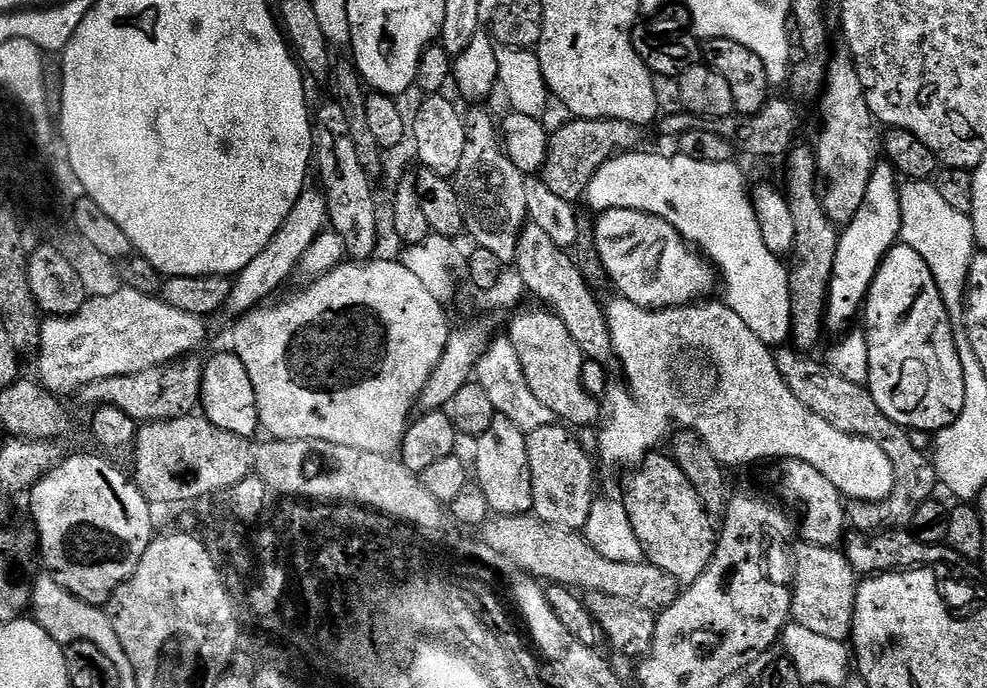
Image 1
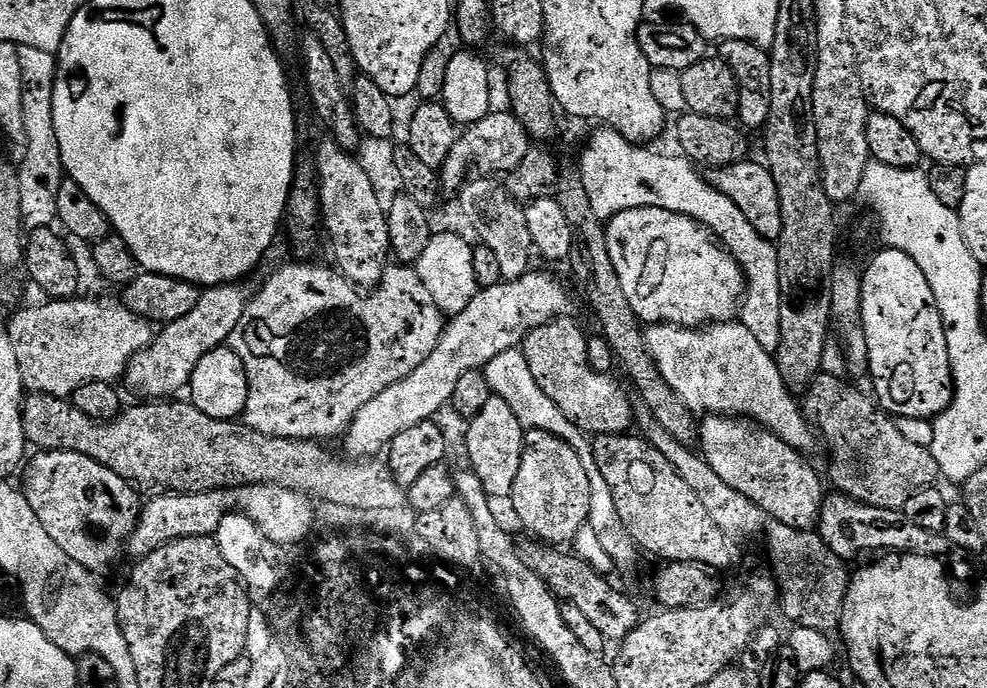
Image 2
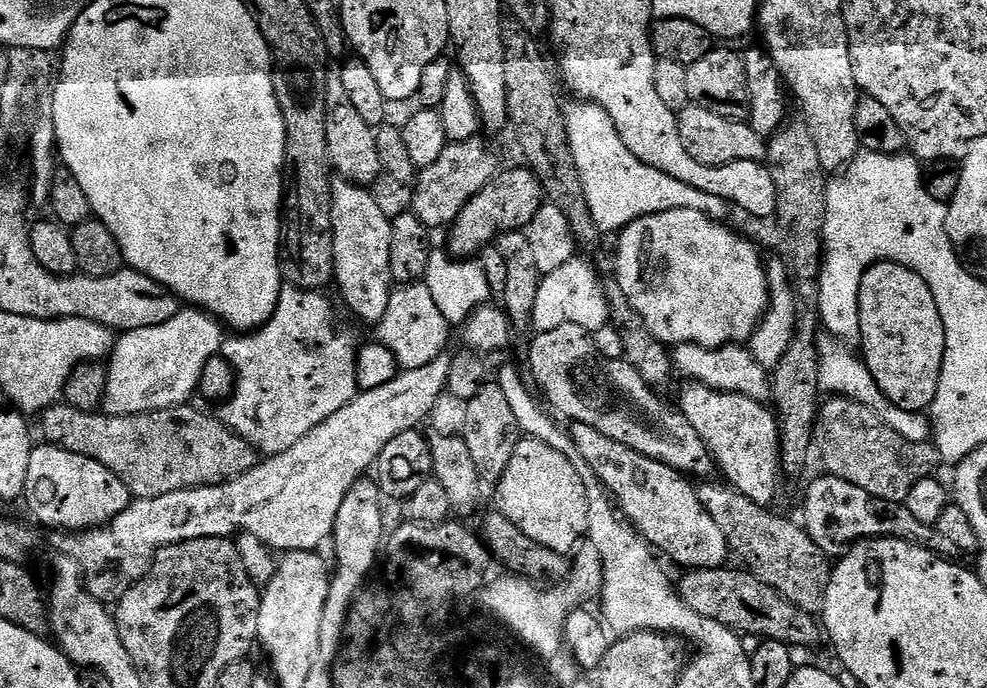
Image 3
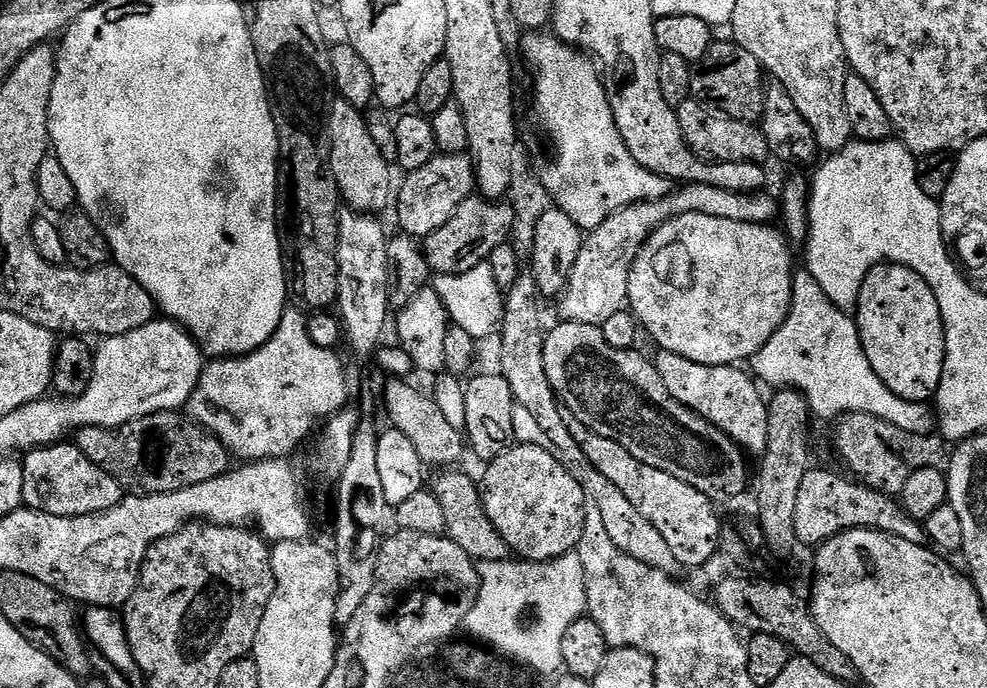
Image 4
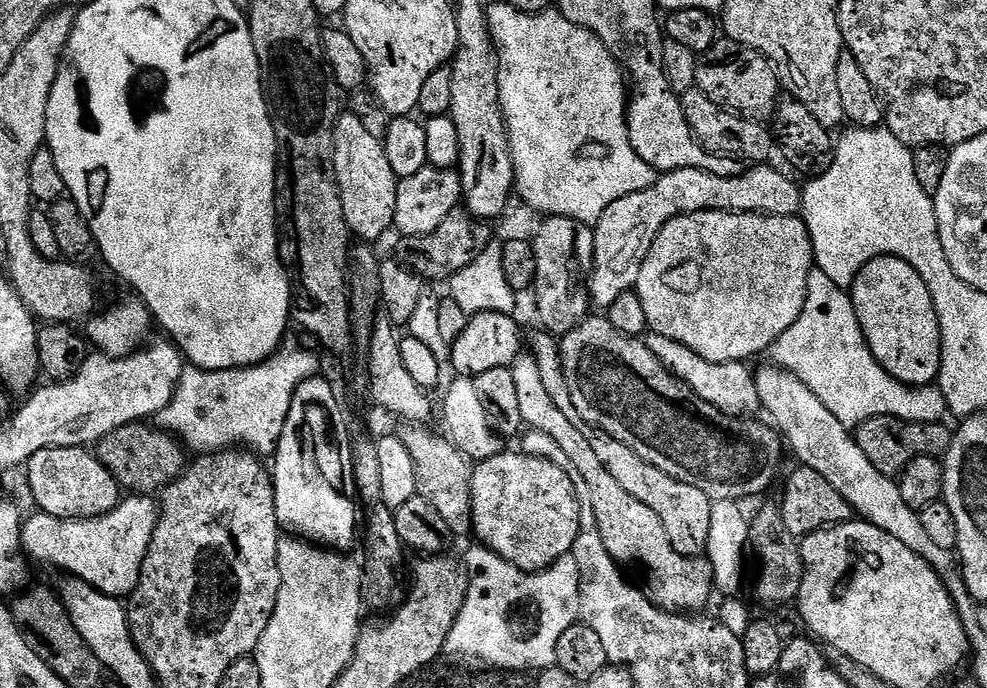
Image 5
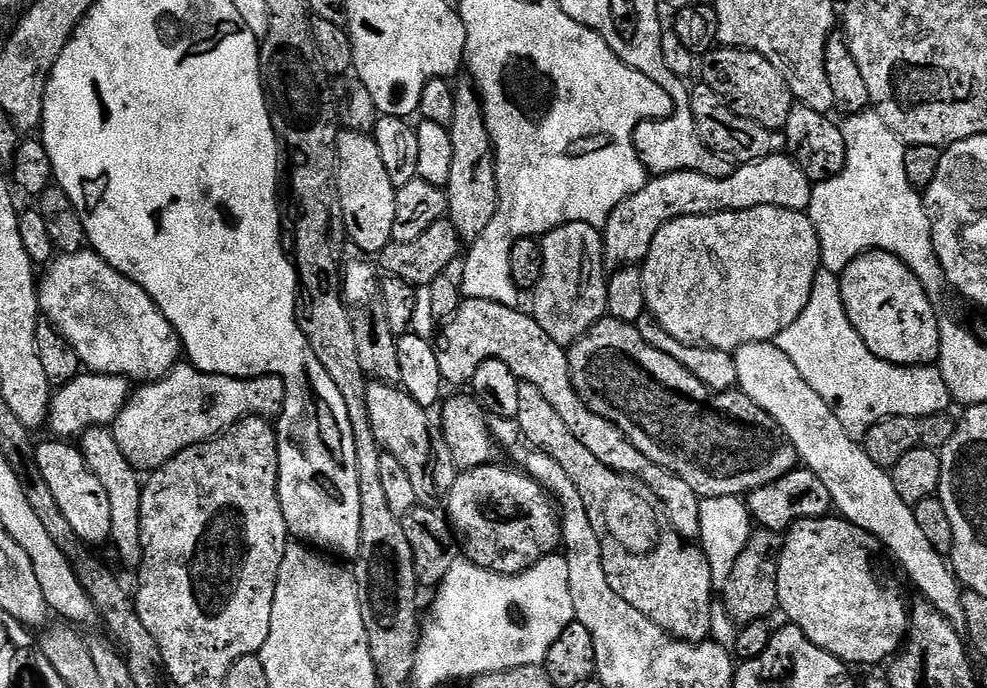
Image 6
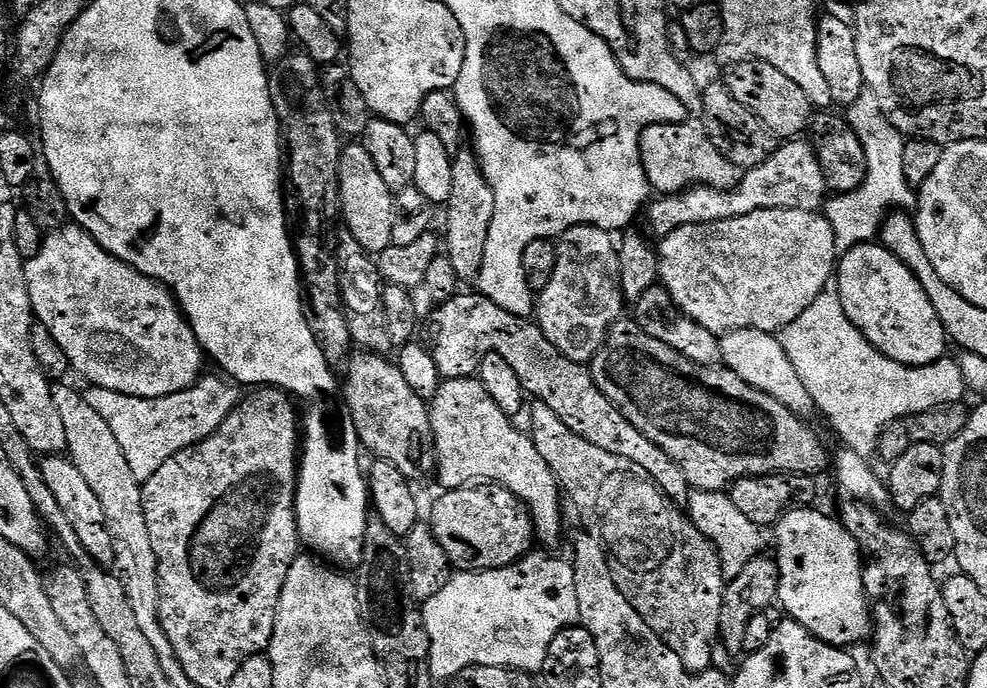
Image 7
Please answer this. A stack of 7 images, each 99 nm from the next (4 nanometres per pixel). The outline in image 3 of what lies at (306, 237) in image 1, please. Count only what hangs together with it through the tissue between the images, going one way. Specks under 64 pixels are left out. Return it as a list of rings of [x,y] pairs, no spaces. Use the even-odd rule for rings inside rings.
[[[181,307],[170,322],[162,326],[146,326],[142,330],[125,332],[112,345],[112,355],[107,357],[108,381],[102,405],[109,416],[133,416],[143,412],[157,412],[163,408],[179,408],[187,405],[192,395],[197,395],[202,372],[212,356],[221,351],[226,339],[225,329],[215,316],[199,308]]]

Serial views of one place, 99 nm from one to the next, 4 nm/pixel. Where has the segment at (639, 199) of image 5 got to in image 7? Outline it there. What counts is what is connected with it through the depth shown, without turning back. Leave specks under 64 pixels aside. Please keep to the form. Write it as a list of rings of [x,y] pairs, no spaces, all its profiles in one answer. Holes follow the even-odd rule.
[[[784,142],[776,149],[776,153],[769,160],[762,162],[756,168],[747,169],[740,180],[732,188],[705,188],[693,186],[682,192],[661,195],[660,200],[653,199],[647,205],[648,224],[652,227],[651,235],[656,238],[668,236],[687,224],[705,224],[706,222],[722,222],[726,218],[742,218],[742,214],[754,214],[763,208],[785,208],[786,210],[806,210],[807,212],[820,212],[826,203],[829,186],[824,181],[820,158],[815,148],[808,142]]]

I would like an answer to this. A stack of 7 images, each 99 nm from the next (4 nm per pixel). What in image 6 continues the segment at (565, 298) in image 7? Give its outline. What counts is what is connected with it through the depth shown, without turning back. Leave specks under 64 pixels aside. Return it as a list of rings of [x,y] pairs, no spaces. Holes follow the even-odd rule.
[[[568,222],[542,237],[542,278],[531,293],[530,315],[554,342],[571,346],[592,331],[608,311],[608,276],[601,229],[586,222]]]

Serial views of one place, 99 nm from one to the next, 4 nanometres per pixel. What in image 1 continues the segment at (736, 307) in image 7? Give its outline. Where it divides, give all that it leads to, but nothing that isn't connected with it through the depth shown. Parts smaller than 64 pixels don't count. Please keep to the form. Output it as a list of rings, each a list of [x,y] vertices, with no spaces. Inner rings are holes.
[[[610,208],[599,213],[596,220],[596,250],[604,262],[621,297],[643,308],[681,308],[703,301],[718,288],[718,273],[711,263],[683,236],[657,216],[629,208]]]

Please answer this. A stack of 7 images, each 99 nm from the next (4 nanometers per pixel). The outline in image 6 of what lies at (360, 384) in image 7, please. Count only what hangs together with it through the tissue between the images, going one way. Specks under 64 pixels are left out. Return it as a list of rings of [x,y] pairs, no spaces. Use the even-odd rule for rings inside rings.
[[[372,382],[368,385],[366,406],[370,410],[370,422],[374,438],[387,455],[398,458],[414,486],[417,505],[436,508],[447,501],[454,486],[458,469],[446,446],[444,431],[439,423],[431,420],[429,409],[423,408],[408,396],[404,388],[392,382]]]

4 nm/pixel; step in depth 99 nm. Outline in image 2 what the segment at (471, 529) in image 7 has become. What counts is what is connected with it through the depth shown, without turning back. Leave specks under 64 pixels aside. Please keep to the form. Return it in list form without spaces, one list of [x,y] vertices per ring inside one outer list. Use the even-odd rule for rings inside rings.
[[[525,431],[522,466],[510,497],[516,516],[537,541],[549,546],[568,546],[588,523],[590,514],[590,474],[571,443],[549,432]]]

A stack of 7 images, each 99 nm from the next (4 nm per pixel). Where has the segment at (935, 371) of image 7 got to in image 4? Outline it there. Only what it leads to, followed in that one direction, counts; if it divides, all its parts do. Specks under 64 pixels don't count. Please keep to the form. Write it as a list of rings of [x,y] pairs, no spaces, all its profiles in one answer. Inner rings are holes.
[[[819,290],[811,291],[793,291],[791,318],[785,320],[770,342],[758,350],[758,354],[752,356],[751,375],[761,385],[769,384],[772,390],[794,388],[803,393],[817,421],[832,422],[845,412],[861,412],[874,414],[885,425],[902,432],[931,433],[934,420],[928,417],[927,407],[915,404],[913,400],[903,400],[885,386],[878,374],[874,374],[874,366],[870,366],[870,358],[866,358],[855,319],[832,304],[826,294]],[[827,309],[828,313],[821,318],[820,324],[794,322],[803,316],[808,320],[816,320],[820,312]]]

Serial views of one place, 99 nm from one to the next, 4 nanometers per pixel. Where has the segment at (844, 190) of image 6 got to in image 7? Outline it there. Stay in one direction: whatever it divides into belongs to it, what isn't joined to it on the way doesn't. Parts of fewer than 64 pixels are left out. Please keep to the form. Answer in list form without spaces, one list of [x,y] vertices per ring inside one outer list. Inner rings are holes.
[[[864,91],[858,102],[847,105],[848,125],[858,134],[862,150],[866,154],[868,173],[864,181],[853,192],[836,194],[825,203],[822,212],[828,217],[836,235],[836,251],[843,254],[854,246],[875,241],[884,225],[884,217],[893,210],[908,210],[915,205],[918,196],[902,174],[902,150],[905,137],[884,117],[882,106],[876,95]]]

